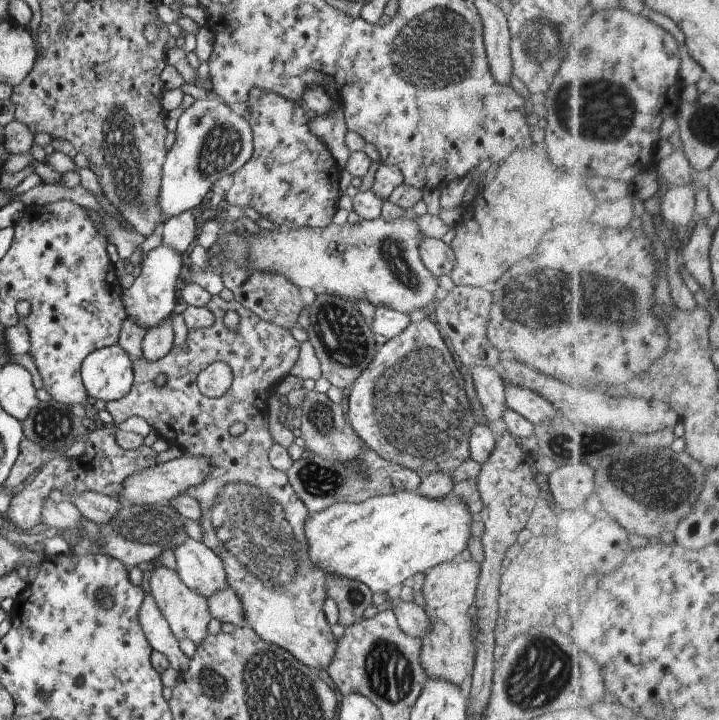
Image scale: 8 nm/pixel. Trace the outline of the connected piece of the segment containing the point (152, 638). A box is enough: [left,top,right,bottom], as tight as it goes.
[137,570,189,673]

